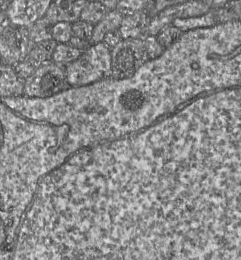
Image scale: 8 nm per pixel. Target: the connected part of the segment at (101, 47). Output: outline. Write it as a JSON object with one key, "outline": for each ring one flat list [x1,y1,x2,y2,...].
{"outline":[[103,42,90,44,77,60,65,68,71,87,87,86,110,78,111,49]]}

